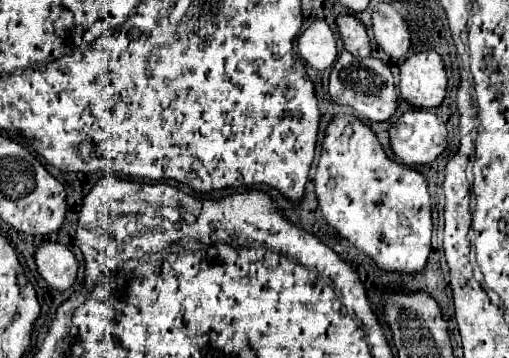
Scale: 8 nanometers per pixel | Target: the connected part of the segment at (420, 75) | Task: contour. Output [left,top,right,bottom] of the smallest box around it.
[401,50,447,108]

